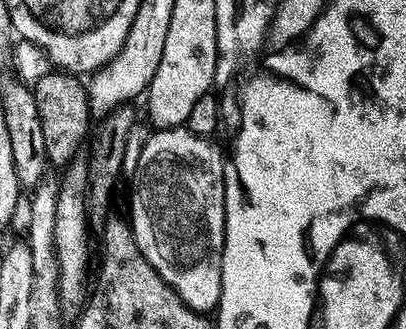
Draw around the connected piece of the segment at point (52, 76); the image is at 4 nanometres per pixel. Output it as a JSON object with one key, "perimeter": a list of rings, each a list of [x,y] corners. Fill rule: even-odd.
{"perimeter":[[[50,71],[32,85],[35,107],[39,107],[39,123],[43,123],[43,147],[50,166],[68,166],[73,156],[86,144],[91,133],[89,90],[80,76],[64,71]]]}

